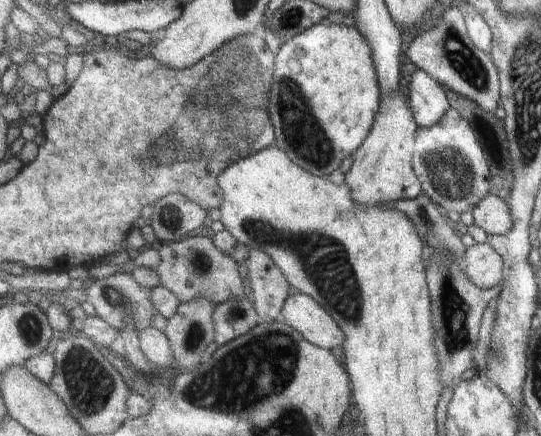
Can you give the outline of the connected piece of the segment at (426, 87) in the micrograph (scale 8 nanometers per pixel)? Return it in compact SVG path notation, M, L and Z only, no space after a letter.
M417 70L411 75L408 104L419 128L428 128L439 123L452 107L445 88L425 70Z

